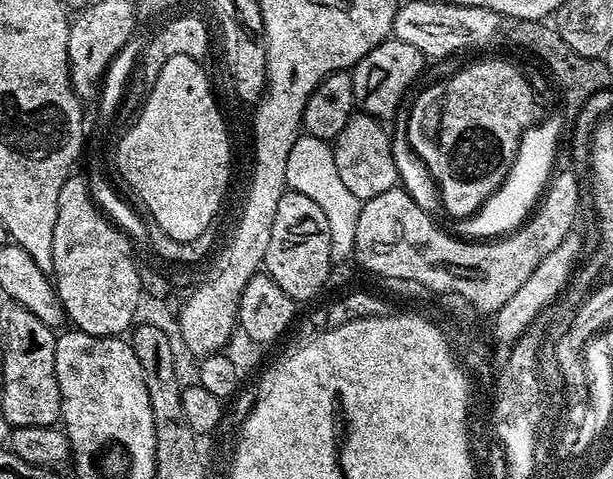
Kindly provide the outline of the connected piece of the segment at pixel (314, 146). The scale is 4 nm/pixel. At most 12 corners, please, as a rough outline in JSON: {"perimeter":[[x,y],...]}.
{"perimeter":[[300,134],[287,185],[325,213],[331,262],[355,254],[363,203],[337,174],[334,146]]}

